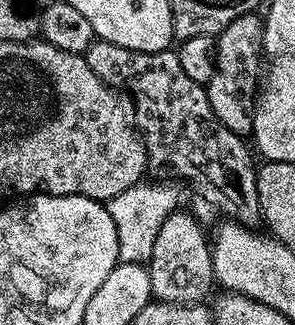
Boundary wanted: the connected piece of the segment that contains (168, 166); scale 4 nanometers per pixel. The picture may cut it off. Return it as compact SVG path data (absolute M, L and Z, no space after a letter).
M96 40L92 42L87 53L85 55L89 68L93 68L93 72L97 72L97 76L100 78L106 86L112 88L120 88L119 86L124 86L127 89L127 94L131 97L131 102L135 105L135 114L133 110L133 122L137 127L143 143L147 145L147 169L148 171L154 172L156 170L156 175L167 176L167 174L172 170L174 177L176 179L182 180L184 183L191 182L191 186L195 189L195 195L191 198L190 209L194 211L200 219L208 220L214 214L227 214L228 219L242 222L244 224L251 224L259 218L259 201L257 200L257 184L255 183L255 171L257 169L257 162L251 159L251 154L247 151L247 146L242 137L233 132L229 132L229 128L225 128L225 124L221 124L221 120L217 120L217 116L213 112L213 108L209 104L207 99L206 89L200 83L189 80L189 76L185 76L185 72L181 68L181 60L179 59L178 53L174 49L168 48L162 50L161 52L137 52L136 50L130 50L129 48L121 48L121 44L109 44L102 40Z

